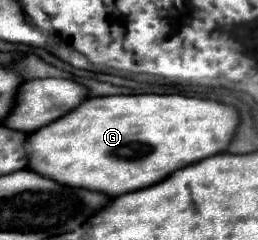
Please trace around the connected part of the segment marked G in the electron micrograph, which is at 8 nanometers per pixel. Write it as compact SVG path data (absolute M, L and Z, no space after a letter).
M131 94L87 98L71 112L63 114L45 128L39 128L27 136L27 168L63 186L103 192L109 198L115 198L117 194L157 184L177 168L223 152L229 146L237 130L237 124L239 114L235 108L213 100L199 100L179 94Z

